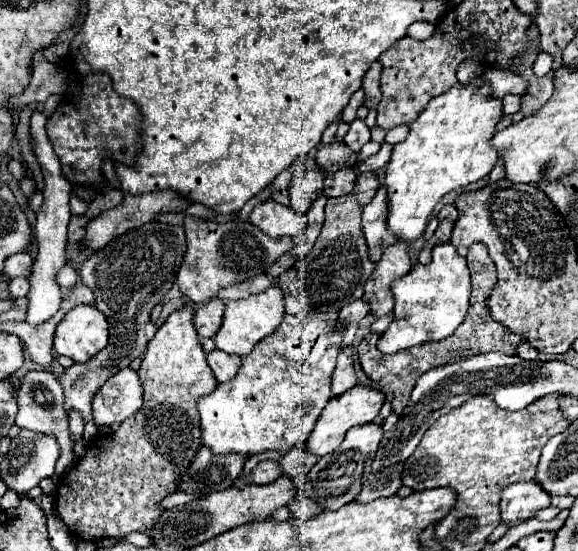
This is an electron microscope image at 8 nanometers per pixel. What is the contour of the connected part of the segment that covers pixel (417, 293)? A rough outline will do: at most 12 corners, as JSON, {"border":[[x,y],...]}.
{"border":[[450,242],[394,282],[384,354],[448,338],[470,272]]}

